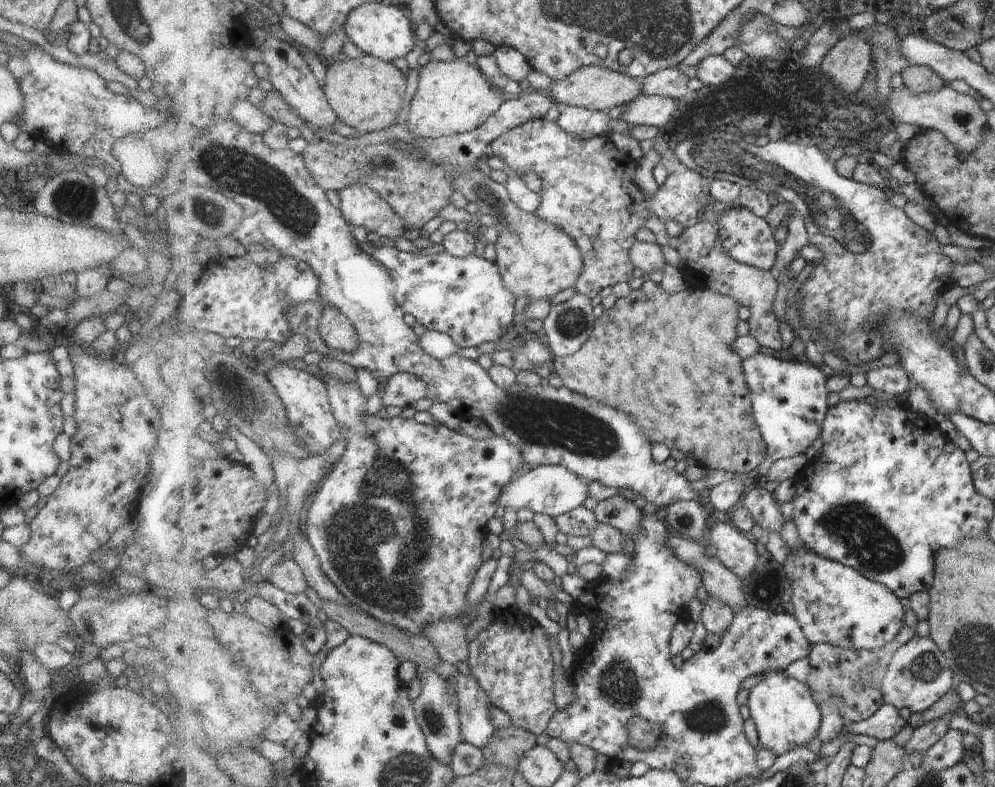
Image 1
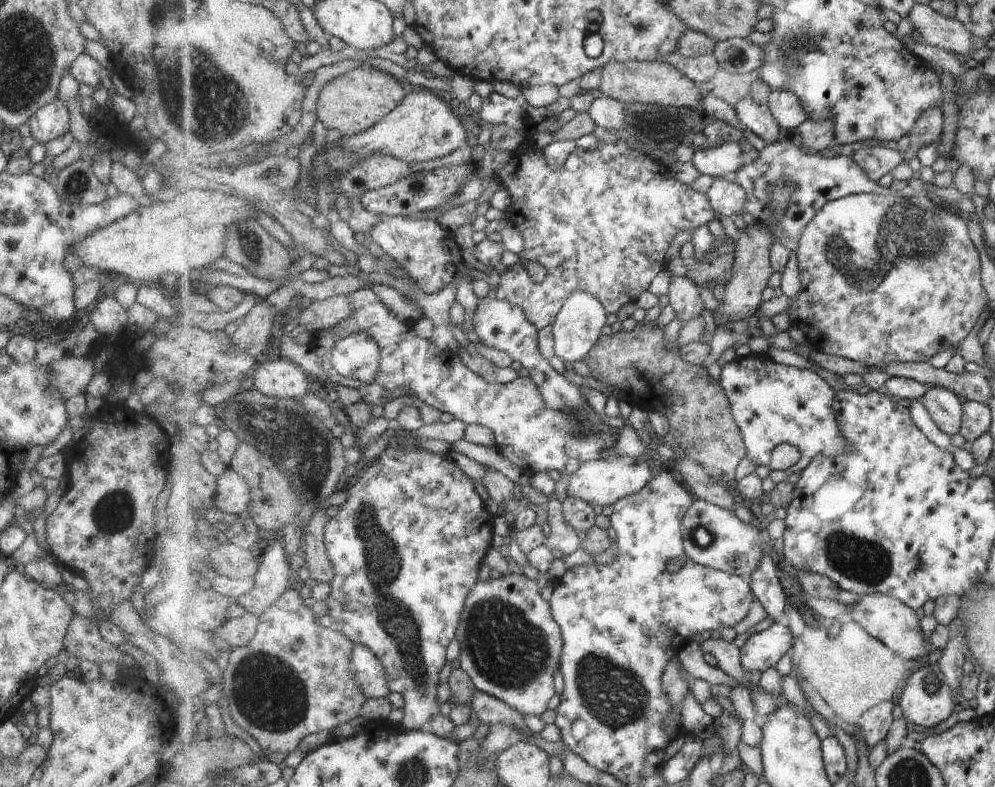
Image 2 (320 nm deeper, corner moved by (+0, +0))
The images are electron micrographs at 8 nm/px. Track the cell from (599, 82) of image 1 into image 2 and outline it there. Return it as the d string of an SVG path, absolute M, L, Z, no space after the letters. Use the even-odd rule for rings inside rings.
M633 59L625 62L611 61L602 68L602 82L598 88L599 94L605 94L623 103L645 103L698 109L702 106L704 91L686 77L679 69L665 61L642 61Z

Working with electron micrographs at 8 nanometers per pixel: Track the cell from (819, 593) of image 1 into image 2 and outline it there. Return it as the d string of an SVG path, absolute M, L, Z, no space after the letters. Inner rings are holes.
M862 595L862 599L858 604L854 604L852 606L853 610L850 615L847 615L847 619L857 621L865 630L868 630L875 638L881 639L891 650L897 652L899 656L903 656L903 659L906 660L921 660L921 658L925 658L929 648L928 642L931 642L931 638L929 641L925 640L925 634L923 634L923 630L921 630L921 620L919 620L919 616L915 614L915 610L912 607L907 606L905 602L901 602L900 599L894 598L892 595Z

